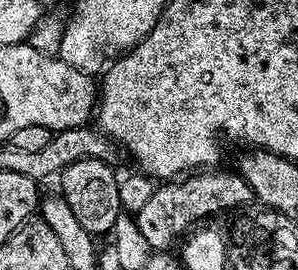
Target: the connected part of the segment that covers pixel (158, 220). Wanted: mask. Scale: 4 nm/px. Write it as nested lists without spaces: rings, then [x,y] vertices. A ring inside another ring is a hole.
[[[203,169],[188,174],[181,180],[167,181],[154,188],[150,200],[135,215],[139,231],[147,241],[150,250],[168,250],[168,246],[177,237],[182,238],[196,223],[199,223],[195,221],[225,209],[254,202],[253,190],[238,172],[231,169],[230,171],[217,170],[221,169]]]

